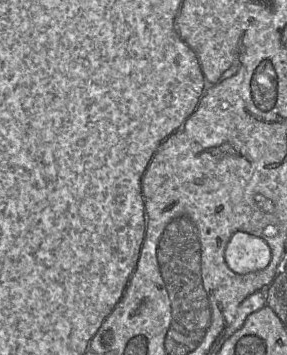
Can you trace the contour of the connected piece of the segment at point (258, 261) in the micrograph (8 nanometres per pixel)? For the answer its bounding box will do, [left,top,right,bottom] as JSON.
[225,231,271,274]

